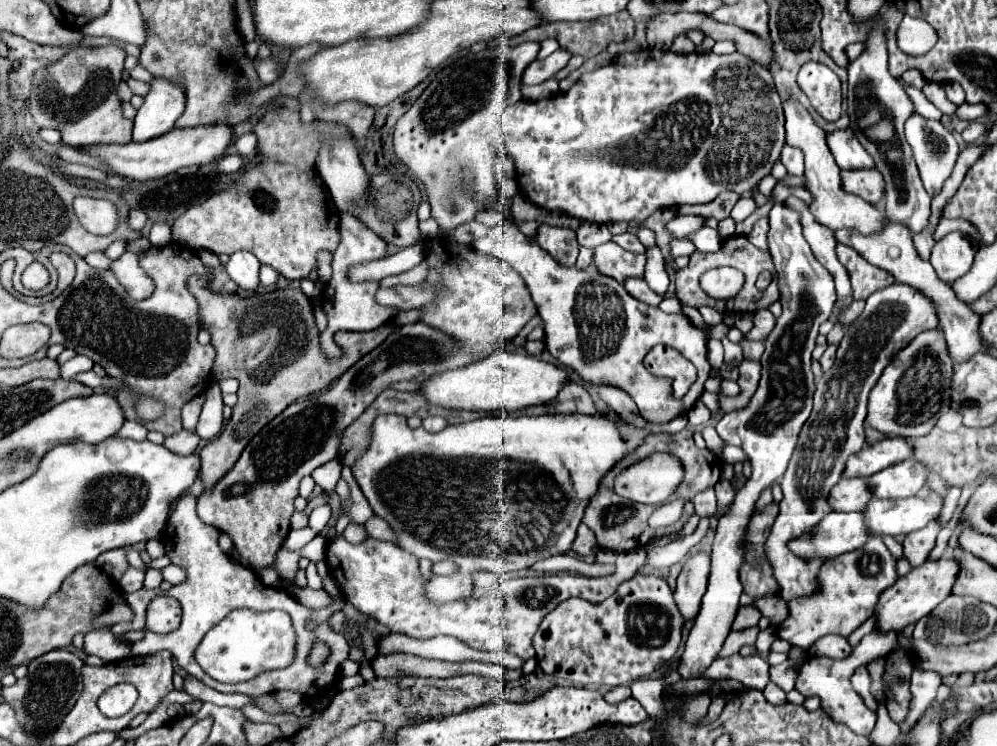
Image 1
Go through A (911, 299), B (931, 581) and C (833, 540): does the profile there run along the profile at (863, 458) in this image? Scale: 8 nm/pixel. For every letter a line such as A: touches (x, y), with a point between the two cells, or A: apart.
A: touches (848, 457)
B: apart
C: apart

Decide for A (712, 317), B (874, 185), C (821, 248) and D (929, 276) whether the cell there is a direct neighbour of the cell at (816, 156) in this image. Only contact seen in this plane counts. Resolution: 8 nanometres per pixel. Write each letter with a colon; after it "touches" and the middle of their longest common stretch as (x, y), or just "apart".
A: apart
B: touches (854, 194)
C: touches (816, 219)
D: touches (859, 230)

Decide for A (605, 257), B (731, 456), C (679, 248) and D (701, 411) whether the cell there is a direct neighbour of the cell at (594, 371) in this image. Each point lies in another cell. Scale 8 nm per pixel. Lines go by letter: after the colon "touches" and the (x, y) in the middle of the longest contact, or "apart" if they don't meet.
A: touches (607, 275)
B: apart
C: apart
D: touches (692, 407)

